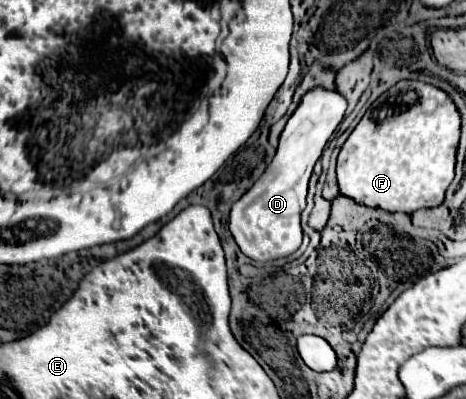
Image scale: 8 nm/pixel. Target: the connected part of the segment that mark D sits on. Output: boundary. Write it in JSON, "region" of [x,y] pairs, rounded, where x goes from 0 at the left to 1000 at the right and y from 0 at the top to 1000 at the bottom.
{"region":[[[670,218],[652,233],[639,268],[622,288],[605,338],[592,393],[545,459],[541,474],[519,489],[494,529],[494,579],[515,629],[545,654],[584,654],[627,639],[648,609],[644,534],[657,519],[657,474],[674,409],[691,388],[695,363],[712,343],[717,323],[738,298],[742,248],[725,228],[695,218]]]}

